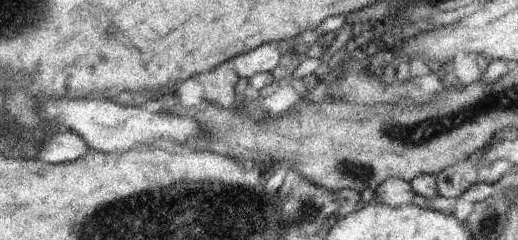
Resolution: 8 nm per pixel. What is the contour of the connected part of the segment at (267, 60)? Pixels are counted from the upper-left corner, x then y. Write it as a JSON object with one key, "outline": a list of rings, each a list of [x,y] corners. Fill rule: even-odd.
{"outline":[[[264,44],[234,57],[234,69],[240,78],[250,78],[260,72],[271,72],[277,67],[281,55],[278,47]]]}

